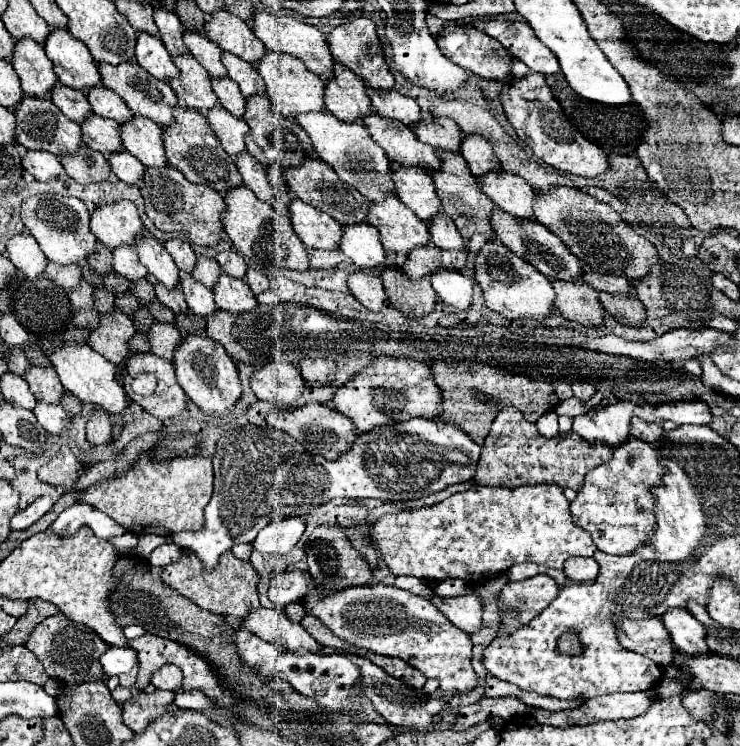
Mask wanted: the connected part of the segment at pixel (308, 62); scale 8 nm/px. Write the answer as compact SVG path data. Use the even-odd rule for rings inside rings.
M254 11L254 15L252 15L252 31L266 45L266 49L294 55L294 57L302 59L304 65L312 73L316 73L324 81L330 81L334 59L332 59L332 55L328 51L326 37L314 25L308 25L308 23L304 23L304 21L296 19L296 17L288 17L288 15L278 15L278 13L268 13L268 11Z

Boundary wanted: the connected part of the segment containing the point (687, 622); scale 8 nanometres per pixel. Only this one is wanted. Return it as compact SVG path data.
M666 611L660 619L668 629L672 643L686 655L708 655L706 629L688 611Z

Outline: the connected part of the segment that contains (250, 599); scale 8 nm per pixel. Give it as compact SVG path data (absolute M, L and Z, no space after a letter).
M184 551L182 559L178 559L178 563L172 563L170 567L162 569L162 581L166 585L170 585L172 589L176 589L180 595L188 597L198 607L202 607L206 611L212 611L216 615L242 619L254 607L260 607L258 595L256 595L256 587L260 583L258 571L252 567L250 561L238 559L230 551L220 555L218 565L214 567L214 571L204 571L202 561L192 551Z

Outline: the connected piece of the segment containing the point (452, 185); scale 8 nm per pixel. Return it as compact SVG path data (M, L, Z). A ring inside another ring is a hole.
M436 151L442 167L438 167L438 171L432 171L430 177L434 179L434 187L438 191L438 197L442 201L442 209L444 213L454 221L454 225L458 227L462 237L472 237L474 233L482 233L486 239L490 239L494 235L494 231L490 229L490 211L494 209L494 203L480 191L474 175L470 175L470 169L466 165L466 161L462 159L462 155L454 155L454 151Z

